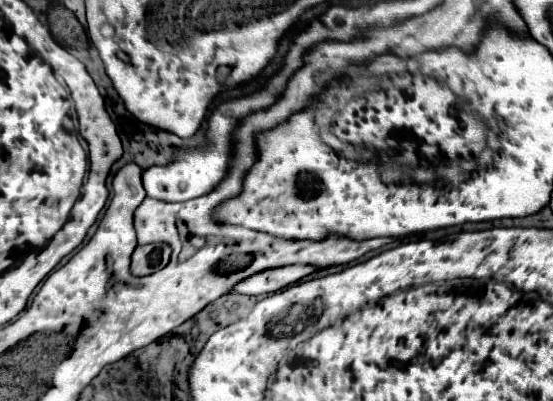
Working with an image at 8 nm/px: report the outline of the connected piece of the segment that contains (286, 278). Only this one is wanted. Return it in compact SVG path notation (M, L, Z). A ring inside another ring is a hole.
M289 265L283 269L269 269L263 273L257 273L249 277L247 281L241 281L235 285L235 293L243 295L263 295L263 293L275 293L279 289L289 287L291 283L297 283L305 275L313 273L315 269L305 267L305 265Z

